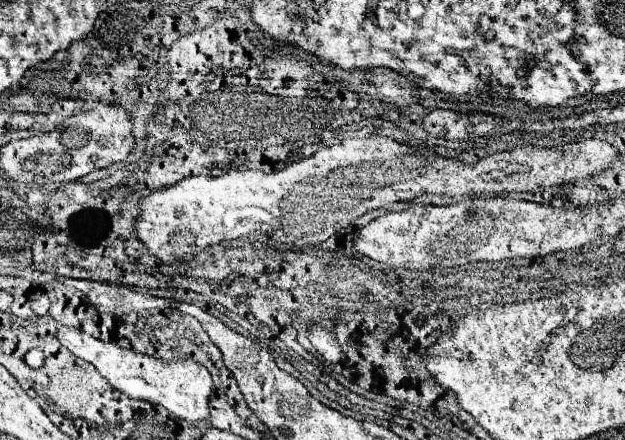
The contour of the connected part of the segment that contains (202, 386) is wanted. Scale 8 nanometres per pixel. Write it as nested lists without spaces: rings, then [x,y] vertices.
[[[61,326],[57,332],[59,342],[73,352],[73,356],[79,356],[81,360],[87,360],[89,366],[95,366],[119,392],[123,392],[129,398],[135,400],[147,400],[151,404],[161,404],[167,408],[175,418],[183,418],[191,422],[191,410],[207,410],[207,398],[211,394],[211,374],[209,370],[189,360],[157,360],[153,356],[145,356],[139,352],[133,352],[131,348],[121,348],[113,342],[103,342],[93,336],[89,336],[83,330]]]

